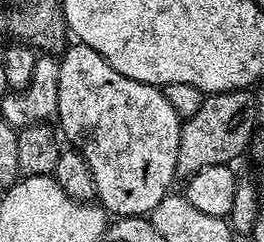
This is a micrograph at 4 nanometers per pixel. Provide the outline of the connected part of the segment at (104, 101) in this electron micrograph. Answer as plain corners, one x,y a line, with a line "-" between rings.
74,42
72,45
66,46
63,54
60,56
60,60
59,105
57,106
56,122
58,124
61,123
59,131
63,136
64,142
72,150
80,153
87,161
87,165
91,165
91,177
95,177
95,189
97,190
96,202
104,207
106,212
113,217
148,216
155,209
155,205
159,205
159,201
163,201
163,197
170,194
172,187
169,186
172,185
173,179
175,180
177,175
177,154
179,153
179,137
181,136
183,120
177,116
175,109
171,109
171,104
167,102
164,90
160,86
151,83
140,83
131,77
123,77
123,73
115,70
102,55
95,53
95,49
91,49
86,43

